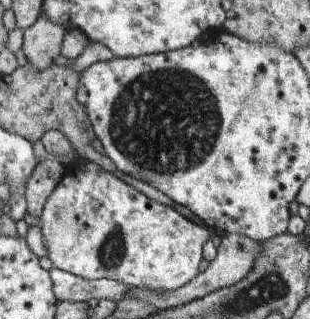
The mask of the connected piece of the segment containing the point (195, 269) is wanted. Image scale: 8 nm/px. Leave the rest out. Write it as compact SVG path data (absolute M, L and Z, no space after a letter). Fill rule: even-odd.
M83 159L73 163L67 168L63 180L59 182L54 192L48 197L47 204L43 206L39 224L41 226L44 246L46 246L46 250L48 250L48 257L52 260L54 267L75 274L80 278L85 278L86 280L112 279L118 280L118 282L122 282L122 284L126 284L127 286L154 290L158 290L159 288L162 288L162 290L178 289L179 286L187 284L187 282L194 279L196 274L201 271L202 246L204 246L204 242L210 238L210 234L208 234L206 228L202 228L202 226L198 226L198 224L186 220L186 217L182 216L182 214L178 214L173 207L166 206L148 198L145 194L142 194L142 192L130 186L130 184L126 184L126 182L122 182L122 186L120 186L120 178L116 178L112 172L104 170L104 168L101 168L94 162Z

